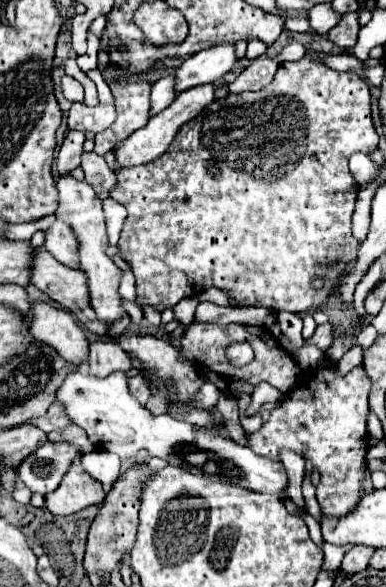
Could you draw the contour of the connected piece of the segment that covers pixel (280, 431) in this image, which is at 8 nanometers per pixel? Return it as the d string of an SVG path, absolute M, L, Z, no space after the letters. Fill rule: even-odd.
M322 360L316 370L312 370L314 378L305 374L305 384L294 388L290 394L284 394L280 406L272 410L270 420L262 424L262 428L248 436L248 446L270 460L278 460L278 452L282 448L290 448L296 454L302 454L306 460L312 462L314 468L320 470L320 486L318 486L318 502L326 516L342 516L348 514L362 496L362 482L366 472L366 452L368 449L369 435L367 432L367 417L370 413L368 405L368 390L370 390L370 378L364 374L362 366L354 368L348 376L340 376L336 366L332 366L328 360Z

